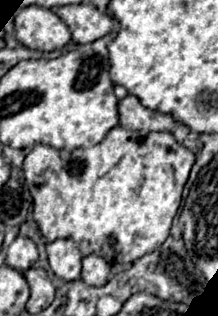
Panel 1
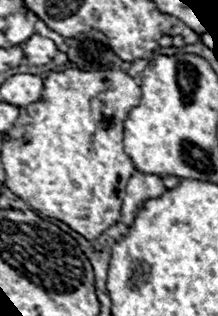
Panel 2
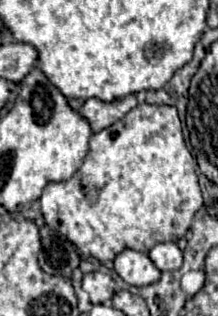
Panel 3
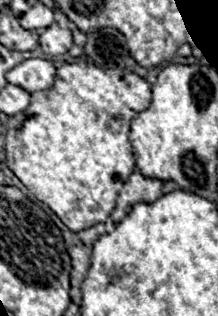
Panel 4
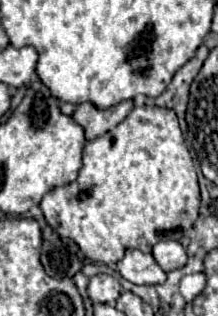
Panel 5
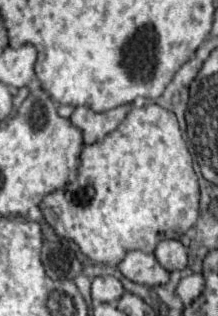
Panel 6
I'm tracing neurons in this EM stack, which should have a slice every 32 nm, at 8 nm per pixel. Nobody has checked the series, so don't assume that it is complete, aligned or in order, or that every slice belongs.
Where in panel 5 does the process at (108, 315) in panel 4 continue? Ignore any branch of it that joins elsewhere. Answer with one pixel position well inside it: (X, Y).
(113, 18)

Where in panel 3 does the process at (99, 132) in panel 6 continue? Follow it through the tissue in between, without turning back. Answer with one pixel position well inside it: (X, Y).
(102, 116)

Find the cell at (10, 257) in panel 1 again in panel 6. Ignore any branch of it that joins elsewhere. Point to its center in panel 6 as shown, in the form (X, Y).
(105, 290)

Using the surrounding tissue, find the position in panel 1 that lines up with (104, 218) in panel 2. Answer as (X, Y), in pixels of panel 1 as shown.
(168, 147)

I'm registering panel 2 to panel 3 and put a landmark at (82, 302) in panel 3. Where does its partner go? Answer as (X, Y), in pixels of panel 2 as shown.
(42, 28)

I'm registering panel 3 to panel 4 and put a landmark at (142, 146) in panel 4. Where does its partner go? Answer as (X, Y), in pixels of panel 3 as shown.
(73, 152)

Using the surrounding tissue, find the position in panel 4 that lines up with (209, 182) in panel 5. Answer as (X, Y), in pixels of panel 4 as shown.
(9, 183)

